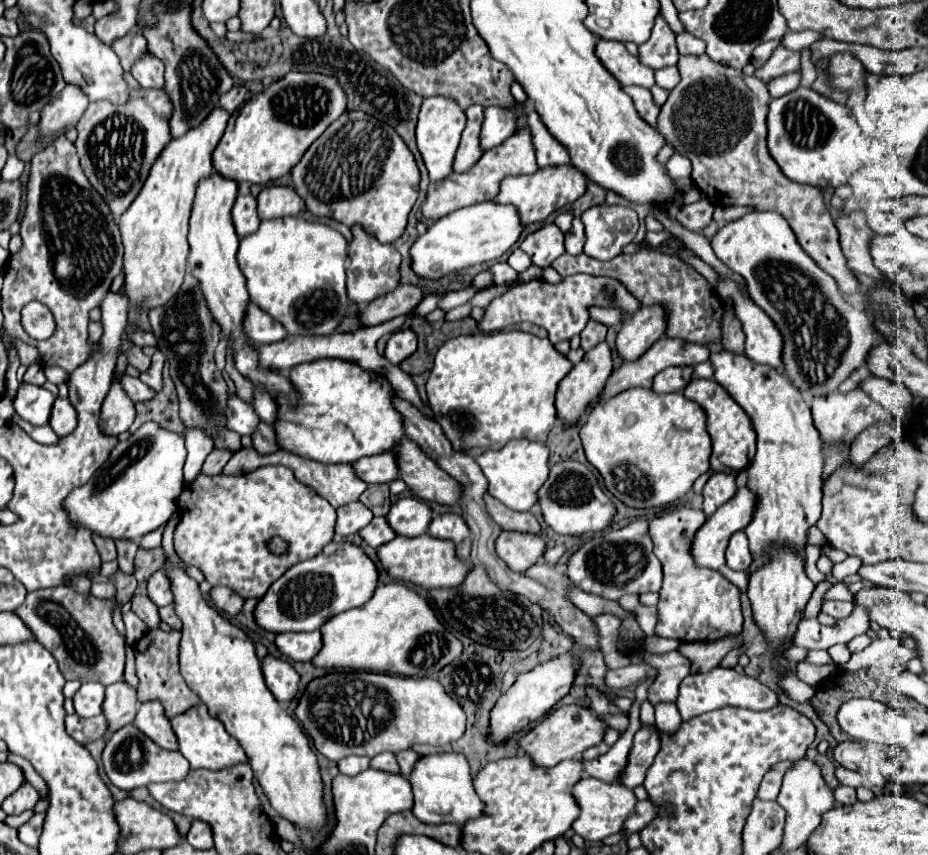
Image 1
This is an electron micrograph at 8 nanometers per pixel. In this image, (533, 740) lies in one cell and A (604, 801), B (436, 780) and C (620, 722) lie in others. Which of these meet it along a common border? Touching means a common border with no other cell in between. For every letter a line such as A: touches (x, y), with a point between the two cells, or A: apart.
A: apart
B: apart
C: touches (602, 720)

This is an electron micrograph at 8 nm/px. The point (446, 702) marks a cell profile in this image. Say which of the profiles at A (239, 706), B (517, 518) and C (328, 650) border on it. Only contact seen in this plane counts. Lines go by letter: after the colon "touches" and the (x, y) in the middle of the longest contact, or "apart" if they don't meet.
A: touches (303, 730)
B: apart
C: touches (368, 671)

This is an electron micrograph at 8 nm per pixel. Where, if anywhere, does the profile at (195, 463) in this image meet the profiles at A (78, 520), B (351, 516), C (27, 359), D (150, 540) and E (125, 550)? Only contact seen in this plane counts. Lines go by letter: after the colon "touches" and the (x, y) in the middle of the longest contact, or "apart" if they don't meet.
A: touches (185, 458)
B: apart
C: apart
D: apart
E: apart

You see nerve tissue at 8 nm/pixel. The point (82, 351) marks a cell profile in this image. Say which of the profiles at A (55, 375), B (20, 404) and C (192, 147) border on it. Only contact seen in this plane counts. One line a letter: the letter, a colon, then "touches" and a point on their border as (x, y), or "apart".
A: touches (57, 366)
B: touches (17, 390)
C: touches (122, 244)

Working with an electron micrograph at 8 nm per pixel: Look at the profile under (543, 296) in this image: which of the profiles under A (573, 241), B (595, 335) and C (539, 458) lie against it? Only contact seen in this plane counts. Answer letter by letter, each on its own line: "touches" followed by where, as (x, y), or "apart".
A: apart
B: touches (584, 327)
C: apart

